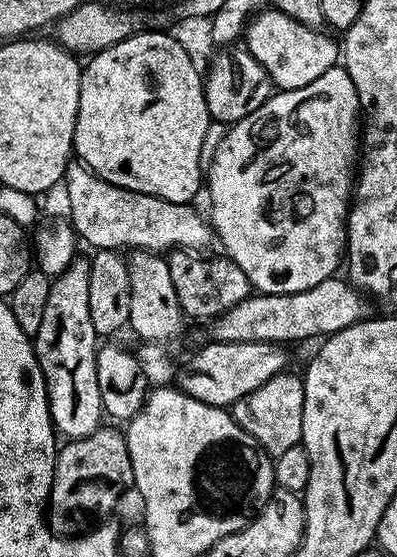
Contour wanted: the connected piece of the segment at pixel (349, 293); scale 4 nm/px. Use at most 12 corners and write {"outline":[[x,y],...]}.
{"outline":[[346,279],[252,294],[210,325],[218,342],[326,338],[372,315]]}

